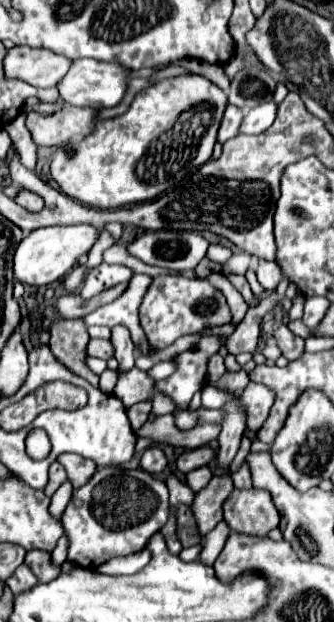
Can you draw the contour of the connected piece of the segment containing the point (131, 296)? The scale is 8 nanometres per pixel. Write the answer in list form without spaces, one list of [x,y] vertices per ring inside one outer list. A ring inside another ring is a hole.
[[[135,274],[133,280],[129,282],[129,288],[125,290],[123,296],[117,298],[117,302],[111,302],[109,306],[103,306],[99,308],[97,312],[91,312],[85,322],[87,326],[91,324],[99,324],[99,326],[127,326],[129,332],[133,334],[133,342],[135,346],[141,348],[141,354],[143,356],[149,356],[153,354],[155,350],[149,346],[145,334],[143,334],[143,328],[139,326],[139,306],[141,306],[141,298],[145,294],[145,290],[149,290],[153,278],[147,276],[147,274]]]

